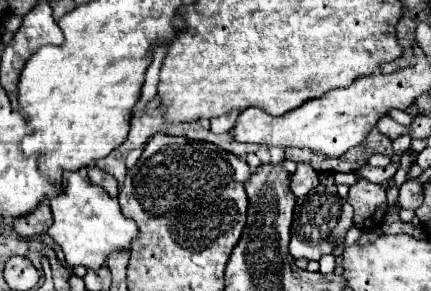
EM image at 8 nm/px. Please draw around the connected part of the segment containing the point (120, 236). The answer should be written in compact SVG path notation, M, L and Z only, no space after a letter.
M80 172L64 174L62 194L50 198L50 208L54 224L48 228L48 236L62 248L70 268L84 266L86 270L98 272L112 252L130 250L132 242L138 238L138 226L122 214L118 198L110 196L102 186L92 184Z

